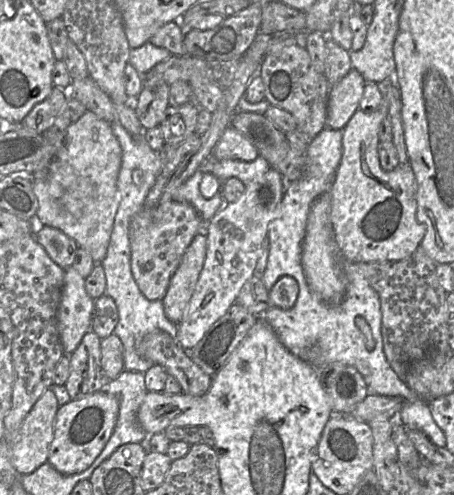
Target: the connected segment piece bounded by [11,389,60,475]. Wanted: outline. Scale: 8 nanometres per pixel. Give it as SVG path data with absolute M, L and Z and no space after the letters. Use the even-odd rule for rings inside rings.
M47 389L22 421L11 446L11 463L19 475L30 474L47 462L59 407L54 392Z

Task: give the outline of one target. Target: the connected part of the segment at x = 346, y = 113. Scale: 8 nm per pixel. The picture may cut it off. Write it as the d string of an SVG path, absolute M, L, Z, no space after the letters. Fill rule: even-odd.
M354 68L338 83L330 87L326 126L344 129L350 118L359 109L366 81Z

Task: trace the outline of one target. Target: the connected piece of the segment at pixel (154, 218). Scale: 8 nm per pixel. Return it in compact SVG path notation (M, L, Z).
M158 202L154 207L143 207L133 216L129 226L131 271L140 291L148 300L163 300L186 249L205 224L188 202Z

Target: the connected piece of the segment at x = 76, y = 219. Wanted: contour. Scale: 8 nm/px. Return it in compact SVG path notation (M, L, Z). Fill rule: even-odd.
M87 110L67 128L62 146L49 164L46 175L42 179L34 180L33 191L38 200L38 224L61 230L74 239L79 247L86 249L96 264L100 264L107 253L119 205L117 179L121 164L122 149L112 132L111 123Z

